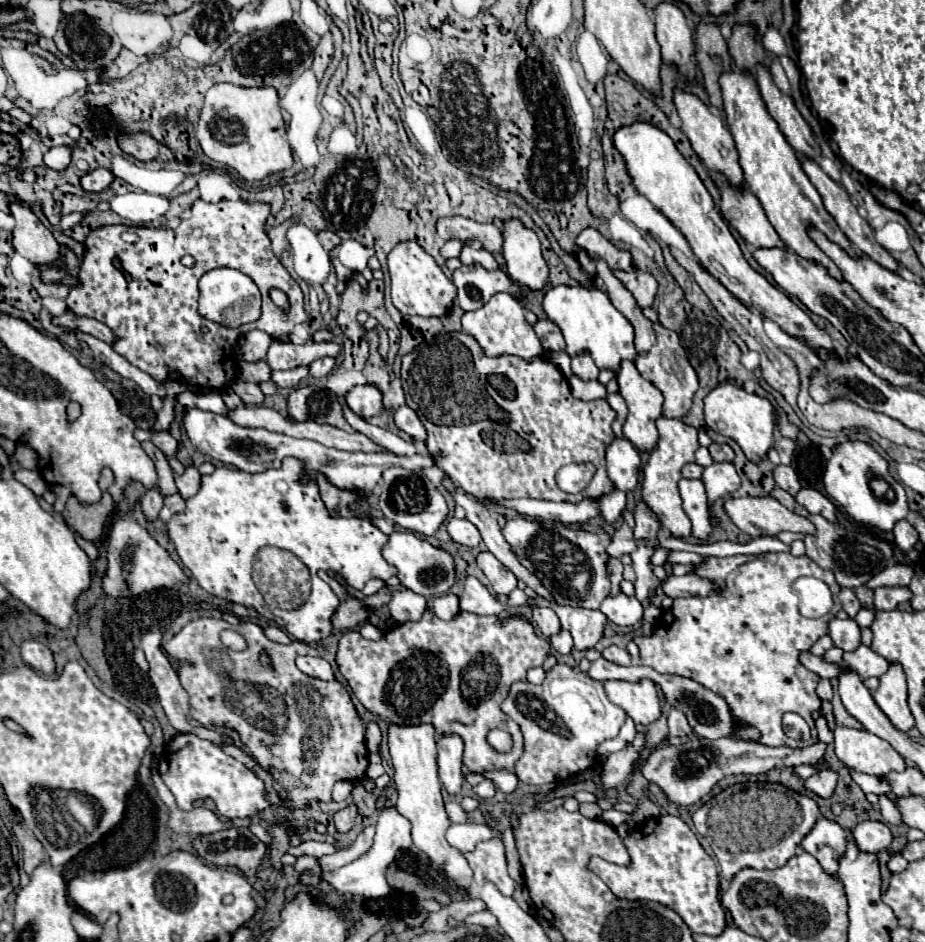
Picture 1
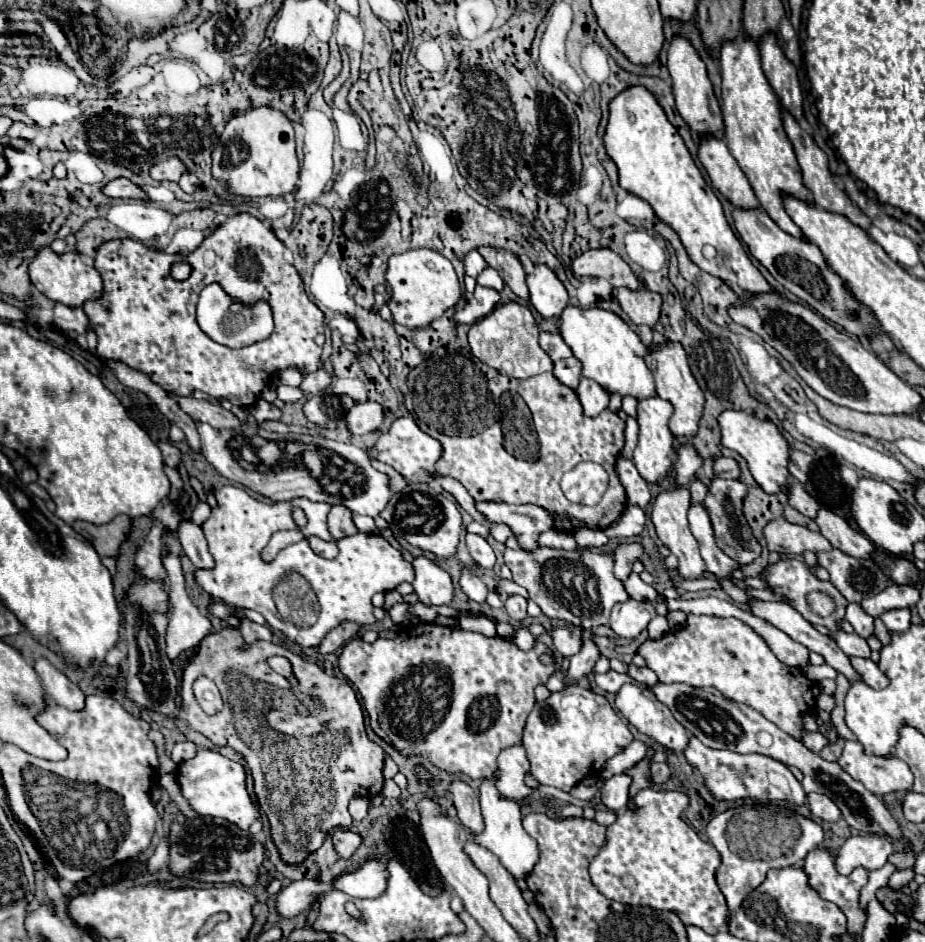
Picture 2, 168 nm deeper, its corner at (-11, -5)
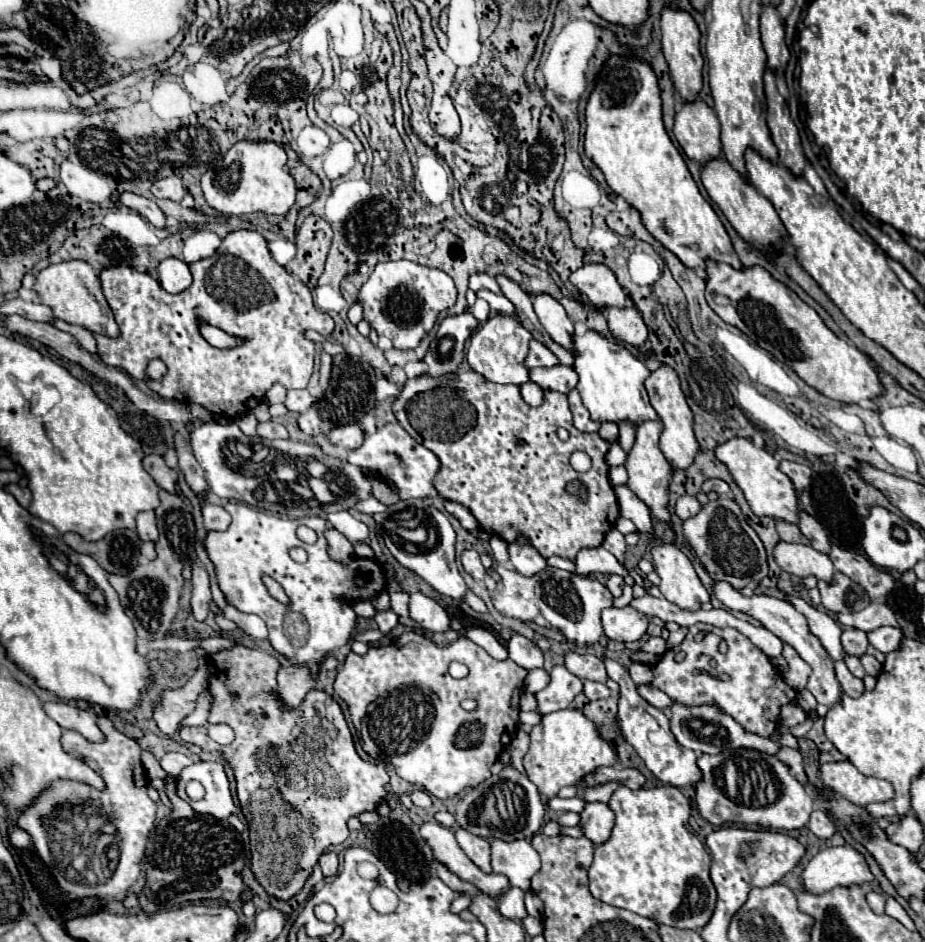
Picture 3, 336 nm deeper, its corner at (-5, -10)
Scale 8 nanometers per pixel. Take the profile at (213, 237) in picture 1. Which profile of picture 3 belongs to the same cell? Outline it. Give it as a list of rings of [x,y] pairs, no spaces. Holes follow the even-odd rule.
[[[251,229],[231,231],[223,239],[221,247],[213,257],[191,263],[191,273],[193,273],[191,287],[185,289],[183,293],[171,295],[165,289],[161,289],[161,285],[149,273],[141,273],[137,269],[129,269],[123,265],[115,265],[113,269],[103,269],[99,273],[103,293],[113,309],[121,333],[119,337],[105,337],[101,333],[95,333],[97,355],[107,365],[125,369],[133,379],[145,381],[149,389],[153,389],[161,397],[199,403],[211,413],[227,415],[227,417],[237,417],[243,411],[255,409],[259,405],[259,399],[265,397],[265,393],[273,383],[281,383],[287,389],[307,387],[309,377],[313,373],[315,343],[305,339],[303,331],[315,329],[321,335],[331,335],[335,323],[327,313],[315,309],[307,285],[295,279],[283,265],[279,265],[271,257],[267,241],[257,231]],[[197,317],[209,321],[215,327],[221,327],[231,335],[245,337],[249,341],[245,341],[237,349],[225,349],[225,351],[211,347],[199,335]],[[153,359],[161,359],[167,365],[167,373],[161,381],[153,381],[145,373],[149,361]]]

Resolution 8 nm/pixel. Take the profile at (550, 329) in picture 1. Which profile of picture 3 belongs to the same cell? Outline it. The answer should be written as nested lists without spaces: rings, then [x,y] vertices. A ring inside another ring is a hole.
[[[531,339],[531,343],[529,343],[529,355],[525,359],[527,369],[531,369],[531,367],[553,367],[557,363],[559,363],[557,357],[545,345],[541,345],[539,341]]]

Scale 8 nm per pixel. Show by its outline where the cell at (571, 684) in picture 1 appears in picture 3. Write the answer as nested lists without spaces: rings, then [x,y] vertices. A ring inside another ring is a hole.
[[[569,707],[541,717],[539,725],[531,729],[531,747],[523,757],[527,777],[537,785],[545,797],[555,797],[561,787],[573,785],[585,775],[593,773],[603,765],[617,765],[615,745],[601,737],[597,725],[585,717],[579,709]]]

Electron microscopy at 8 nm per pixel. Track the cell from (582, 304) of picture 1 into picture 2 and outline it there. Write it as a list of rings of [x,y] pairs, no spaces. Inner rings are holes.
[[[569,304],[561,316],[561,336],[573,350],[573,356],[583,364],[583,376],[601,384],[607,394],[619,394],[621,398],[633,396],[637,400],[657,396],[653,376],[645,366],[649,350],[617,314],[601,308],[575,308]]]

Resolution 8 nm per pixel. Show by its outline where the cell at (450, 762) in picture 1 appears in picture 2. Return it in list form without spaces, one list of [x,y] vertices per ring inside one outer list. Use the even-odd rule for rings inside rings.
[[[453,782],[451,794],[453,794],[453,804],[457,808],[459,822],[471,834],[483,832],[483,816],[481,816],[481,808],[479,808],[479,798],[473,792],[473,788],[467,786],[465,782]]]

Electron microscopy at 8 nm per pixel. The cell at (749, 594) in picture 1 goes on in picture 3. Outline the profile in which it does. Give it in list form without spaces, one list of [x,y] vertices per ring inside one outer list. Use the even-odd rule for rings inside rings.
[[[697,623],[691,625],[681,645],[665,651],[653,665],[653,685],[667,693],[673,701],[685,705],[717,705],[733,719],[737,719],[745,729],[771,737],[779,727],[781,707],[797,699],[797,691],[777,675],[773,663],[765,653],[737,633],[737,629],[719,629],[713,625]],[[719,643],[727,643],[727,653],[719,653]],[[681,657],[681,659],[677,659]]]

